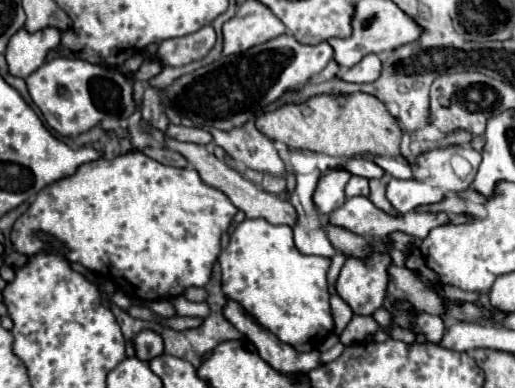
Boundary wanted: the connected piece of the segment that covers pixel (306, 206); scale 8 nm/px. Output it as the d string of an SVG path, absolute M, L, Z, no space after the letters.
M319 170L311 174L297 174L297 186L289 200L297 210L297 222L293 226L295 246L303 254L317 254L331 258L337 250L331 246L327 232L323 230L325 220L321 218L313 202L313 192L317 188L317 182L319 182Z

